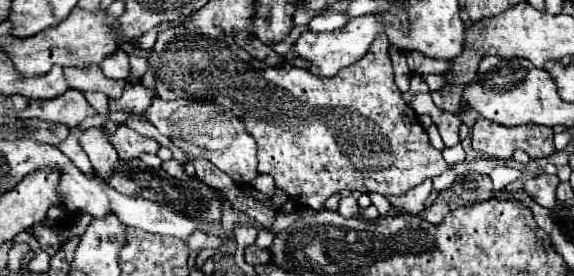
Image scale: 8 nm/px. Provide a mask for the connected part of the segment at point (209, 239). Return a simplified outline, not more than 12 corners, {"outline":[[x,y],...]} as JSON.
{"outline":[[201,231],[187,241],[190,251],[218,248],[223,240]]}

